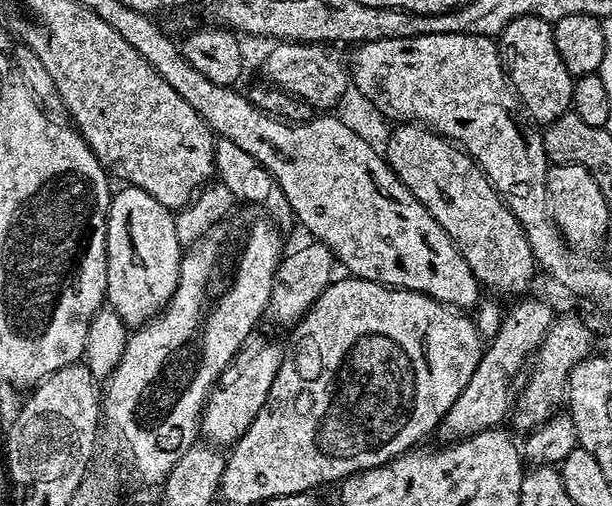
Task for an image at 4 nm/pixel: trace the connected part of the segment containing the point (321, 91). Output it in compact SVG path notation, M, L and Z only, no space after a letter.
M277 42L261 60L261 72L272 87L288 92L305 101L313 110L333 110L345 91L350 91L351 76L328 52L328 47L317 42Z

